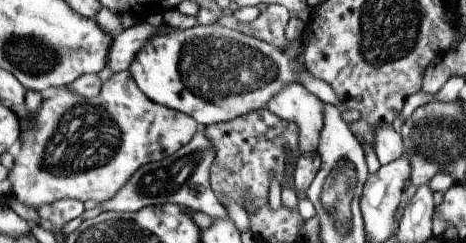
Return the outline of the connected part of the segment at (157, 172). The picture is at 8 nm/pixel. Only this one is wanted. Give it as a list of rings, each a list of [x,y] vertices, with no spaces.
[[[198,127],[192,139],[172,155],[141,165],[109,200],[100,202],[102,212],[135,212],[144,206],[173,203],[201,211],[212,218],[226,218],[227,211],[218,203],[208,183],[209,165],[214,157],[209,139]]]

